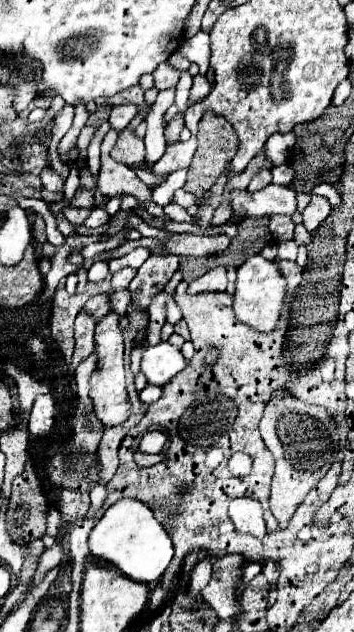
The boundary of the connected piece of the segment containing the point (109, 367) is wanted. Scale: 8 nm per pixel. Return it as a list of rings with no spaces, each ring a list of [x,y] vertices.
[[[108,312],[102,320],[96,322],[96,332],[94,332],[94,344],[96,350],[94,354],[98,356],[96,370],[90,378],[90,398],[92,398],[92,412],[94,416],[104,424],[104,426],[118,426],[128,420],[132,414],[130,402],[128,402],[128,392],[126,392],[126,376],[124,376],[124,334],[120,328],[122,316],[116,312]]]

